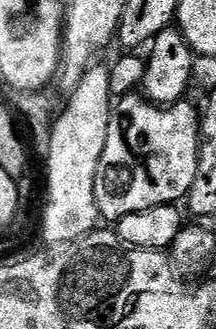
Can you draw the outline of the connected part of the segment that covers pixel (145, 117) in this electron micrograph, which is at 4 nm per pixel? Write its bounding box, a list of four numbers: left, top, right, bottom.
[96,93,200,221]

